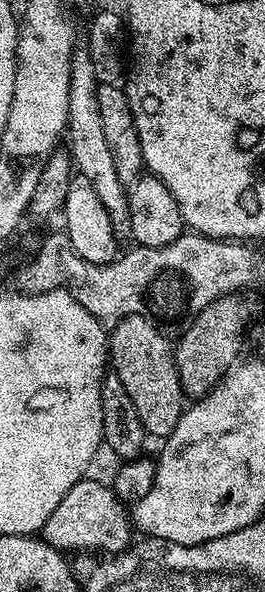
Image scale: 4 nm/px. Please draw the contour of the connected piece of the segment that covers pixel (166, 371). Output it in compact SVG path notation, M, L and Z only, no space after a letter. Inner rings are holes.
M127 316L111 325L107 345L111 371L116 372L118 378L122 378L122 386L126 386L126 394L130 394L130 399L138 409L138 418L142 418L145 433L149 437L166 438L174 430L174 426L178 426L178 418L186 407L186 397L184 387L180 384L180 372L176 369L173 341L168 341L160 333L160 328L161 325L157 321L149 320L146 316Z

